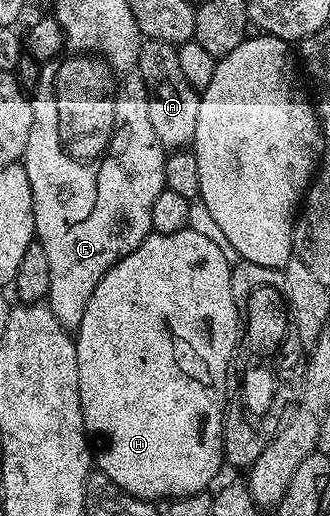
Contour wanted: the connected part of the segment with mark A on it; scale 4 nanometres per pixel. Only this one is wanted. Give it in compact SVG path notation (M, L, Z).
M160 40L142 41L139 49L139 69L149 102L149 122L153 122L153 134L163 143L164 149L183 150L195 139L197 110L200 93L181 74L181 62L177 62L178 47Z

